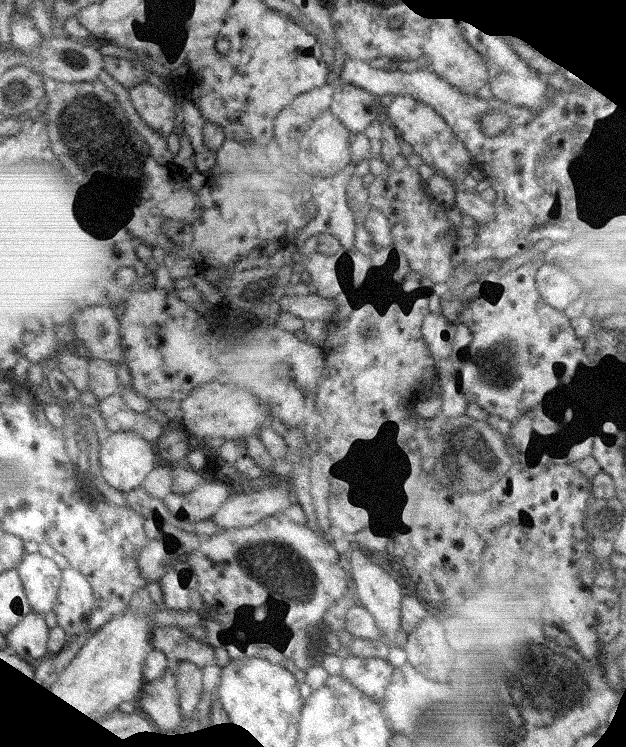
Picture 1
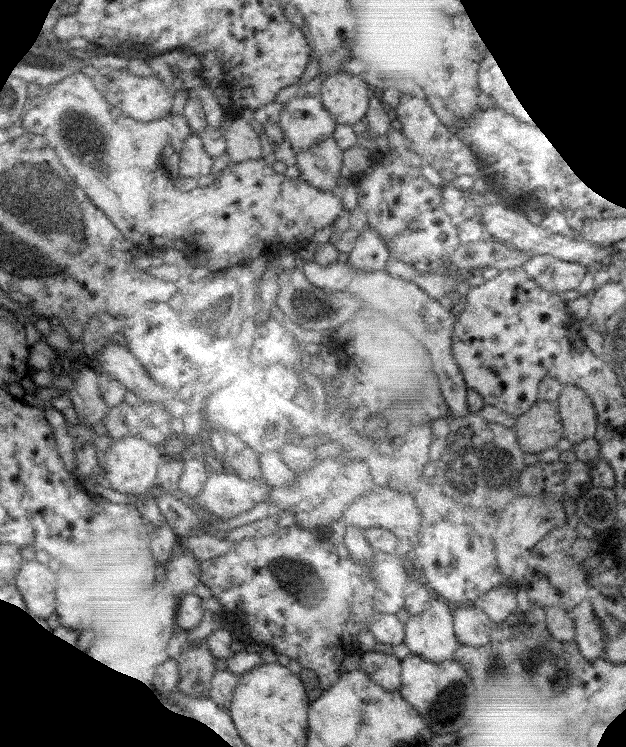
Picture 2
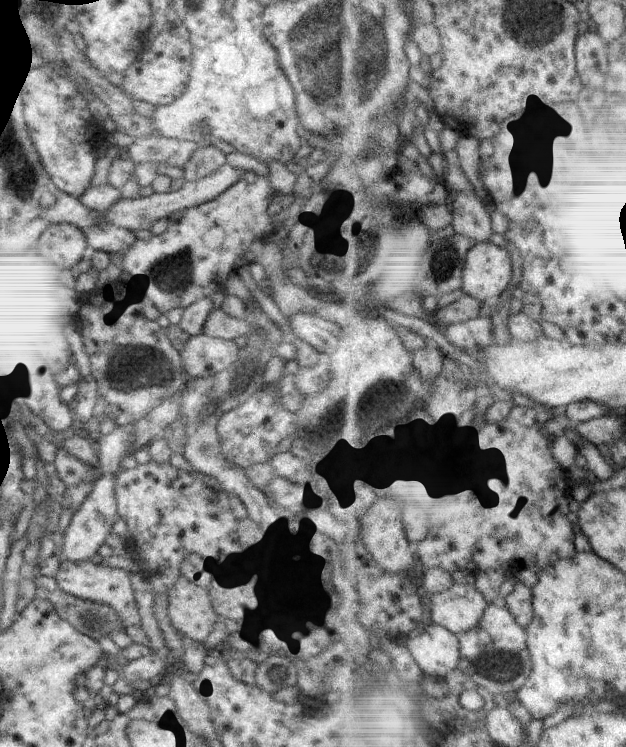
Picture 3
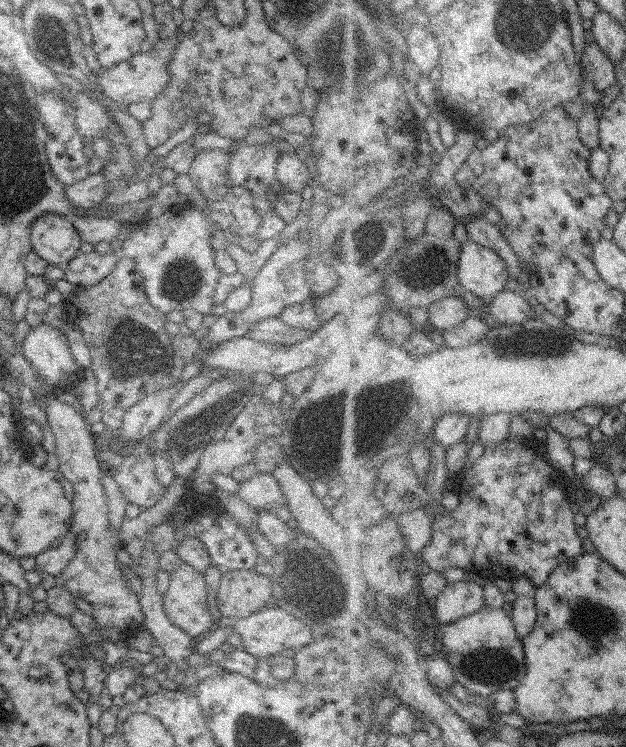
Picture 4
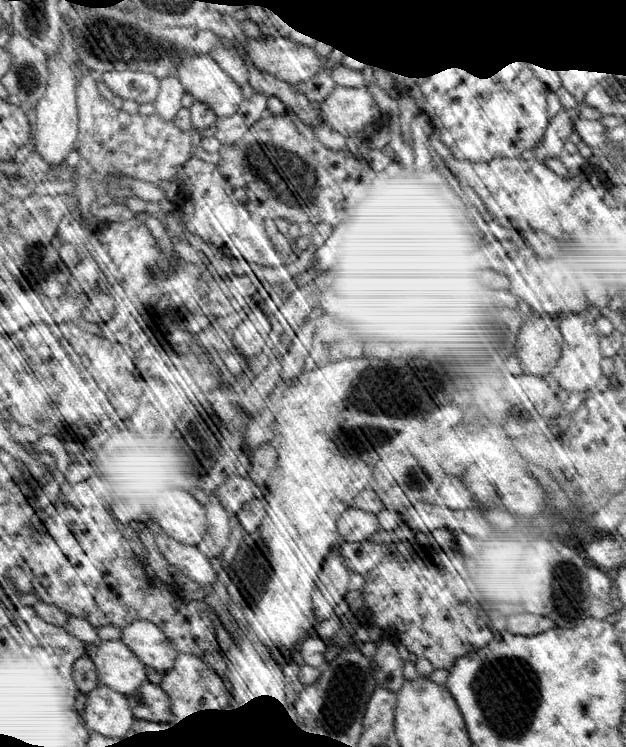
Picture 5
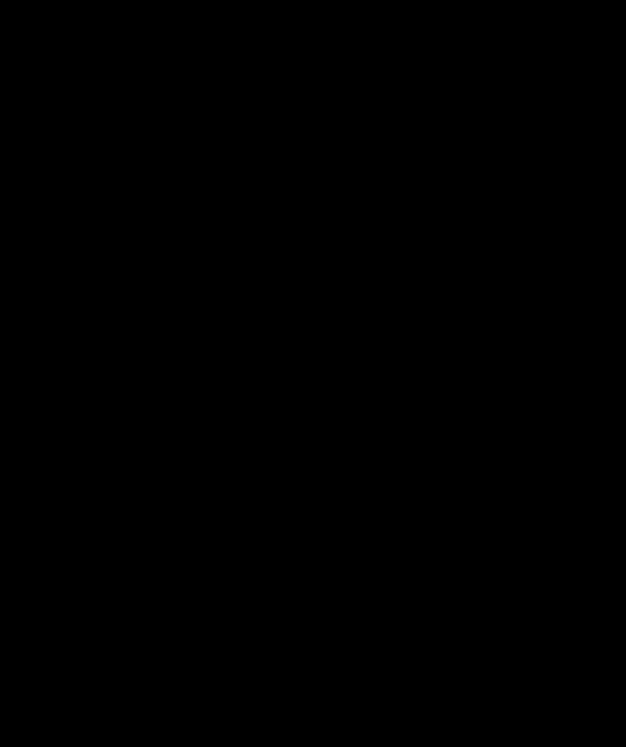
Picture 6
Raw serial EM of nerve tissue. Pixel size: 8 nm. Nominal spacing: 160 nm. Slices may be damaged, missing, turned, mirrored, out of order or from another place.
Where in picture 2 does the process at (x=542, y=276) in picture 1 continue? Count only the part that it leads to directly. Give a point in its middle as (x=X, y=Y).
(x=558, y=274)

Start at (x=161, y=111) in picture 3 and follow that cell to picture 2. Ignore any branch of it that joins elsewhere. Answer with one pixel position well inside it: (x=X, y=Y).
(x=251, y=210)

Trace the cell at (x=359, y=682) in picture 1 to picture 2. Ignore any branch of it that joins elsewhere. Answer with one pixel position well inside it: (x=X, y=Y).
(x=384, y=670)

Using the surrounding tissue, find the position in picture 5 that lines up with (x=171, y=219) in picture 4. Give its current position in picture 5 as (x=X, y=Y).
(x=182, y=210)

